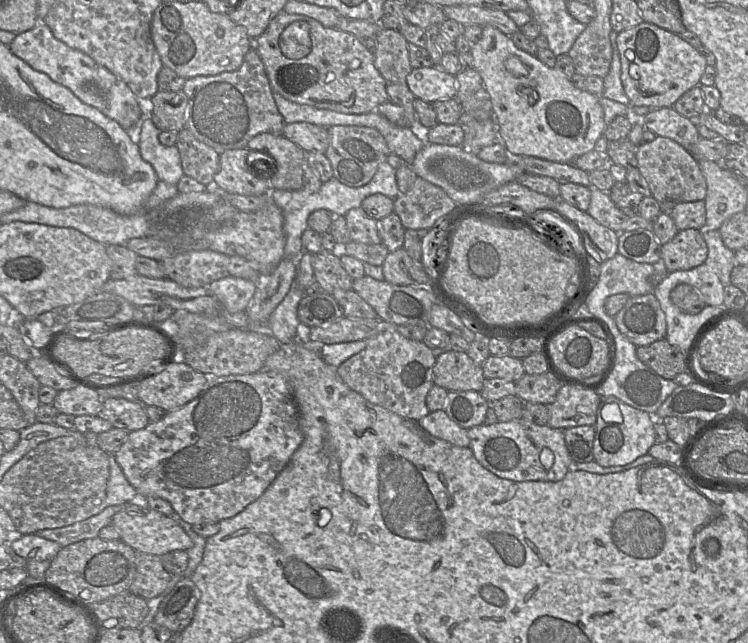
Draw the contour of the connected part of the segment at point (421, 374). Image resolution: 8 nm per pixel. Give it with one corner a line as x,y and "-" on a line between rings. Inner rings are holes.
386,330
366,341
366,347
362,351
335,368
342,381
374,405
414,421
419,421
425,417
430,412
426,406
426,395
434,384
435,356
433,351
422,341
407,339
395,330

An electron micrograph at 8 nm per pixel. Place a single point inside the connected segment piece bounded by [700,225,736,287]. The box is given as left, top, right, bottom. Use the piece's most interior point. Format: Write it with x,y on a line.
720,259

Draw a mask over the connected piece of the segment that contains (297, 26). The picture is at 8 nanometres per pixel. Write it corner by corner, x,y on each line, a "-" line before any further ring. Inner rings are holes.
281,12
253,41
254,48
264,64
272,91
292,102
344,114
365,114
375,111
379,105
389,101
385,80
375,67
374,55
351,33
325,27
305,15

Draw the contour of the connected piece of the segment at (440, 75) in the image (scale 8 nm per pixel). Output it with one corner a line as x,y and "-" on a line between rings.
439,66
413,68
406,82
416,98
430,104
438,100
456,98
455,76
445,72

